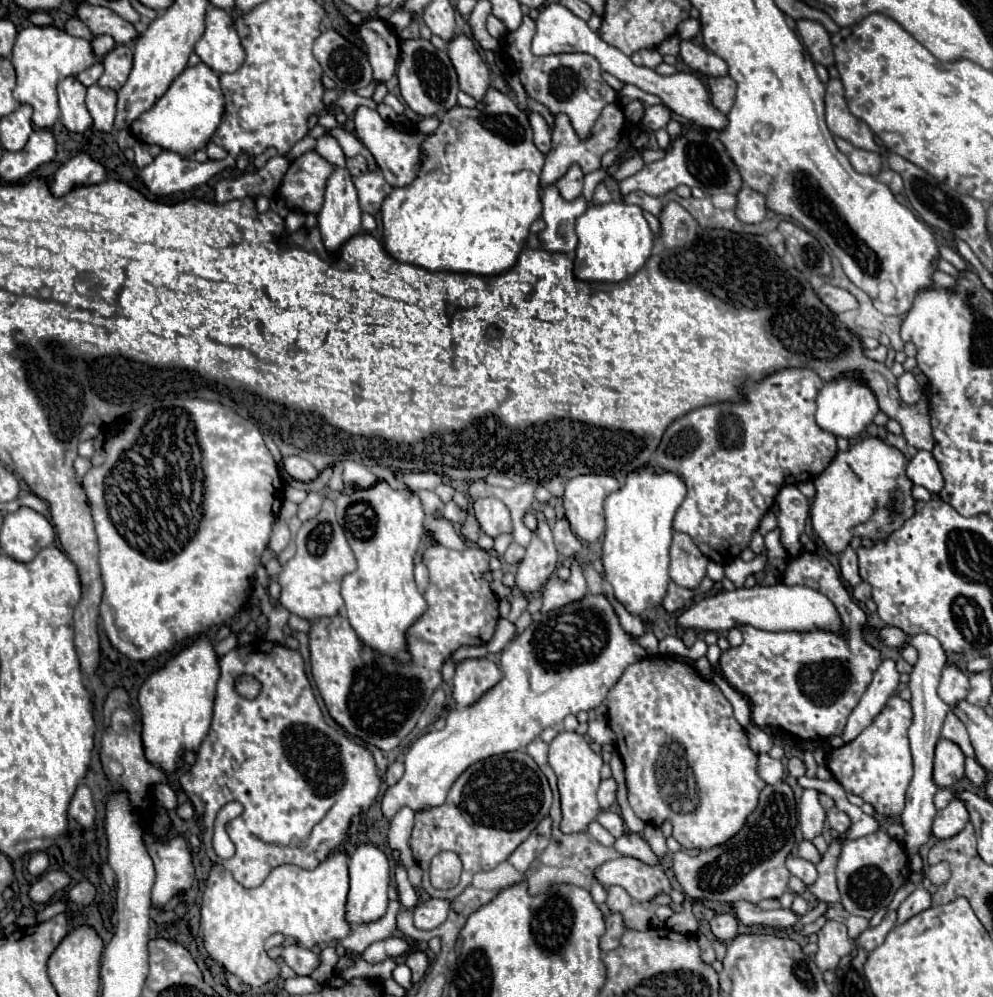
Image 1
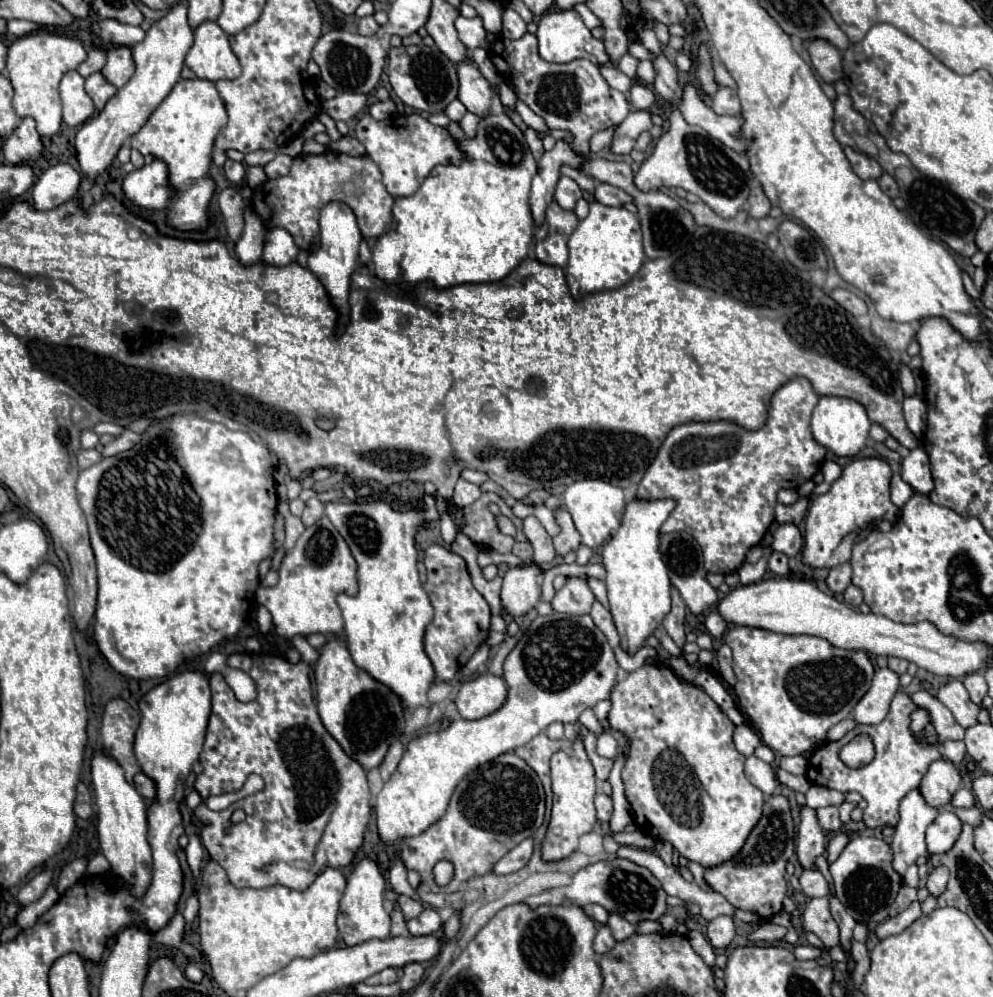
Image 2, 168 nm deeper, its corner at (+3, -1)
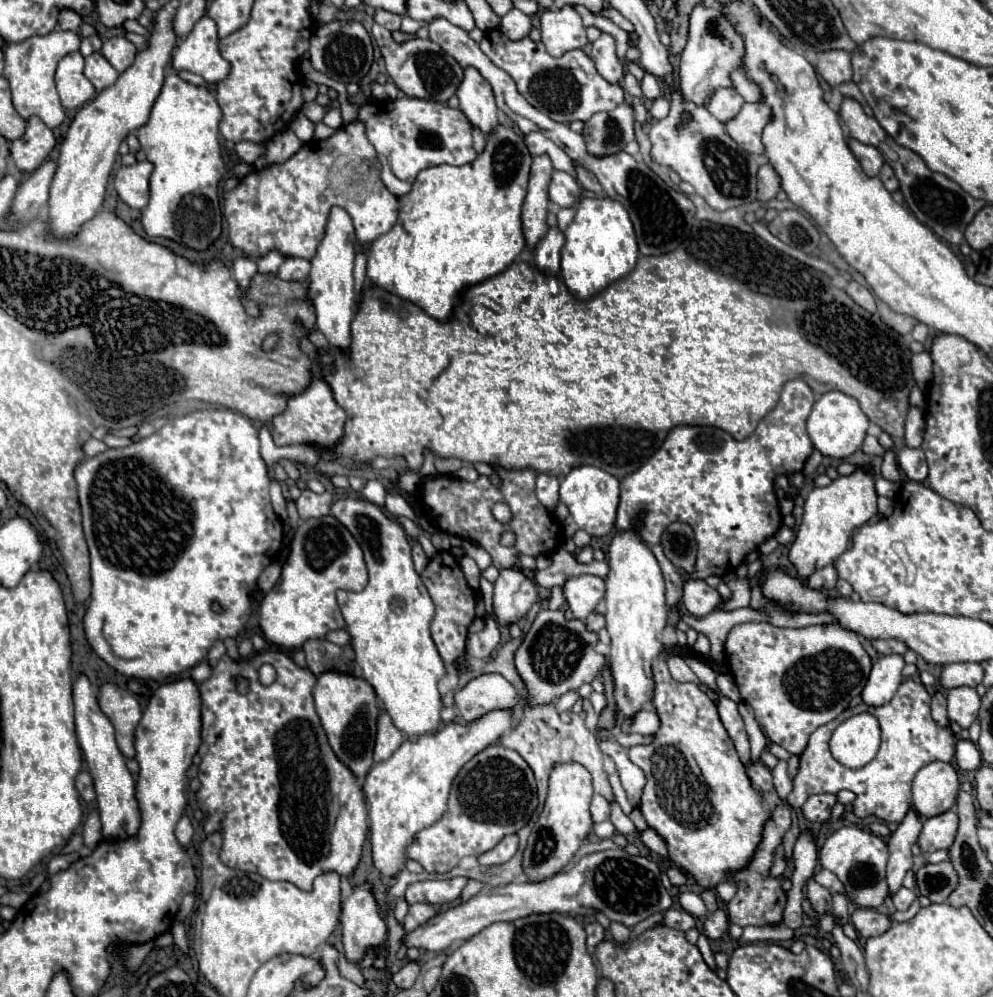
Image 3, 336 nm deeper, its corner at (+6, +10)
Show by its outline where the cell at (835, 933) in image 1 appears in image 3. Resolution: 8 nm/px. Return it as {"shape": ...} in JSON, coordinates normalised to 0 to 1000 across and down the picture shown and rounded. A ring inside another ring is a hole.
{"shape":[[[814,882],[814,886],[812,886],[812,900],[816,902],[818,910],[824,914],[824,920],[838,912],[836,894],[832,890],[826,890],[826,886],[822,886],[820,882]]]}

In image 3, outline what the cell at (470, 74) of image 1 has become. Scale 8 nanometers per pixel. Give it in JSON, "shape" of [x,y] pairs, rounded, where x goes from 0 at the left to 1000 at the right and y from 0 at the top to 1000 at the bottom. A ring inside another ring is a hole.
{"shape":[[[477,67],[467,71],[467,81],[459,95],[463,99],[463,111],[471,117],[475,127],[483,129],[487,135],[493,135],[504,125],[495,87]]]}

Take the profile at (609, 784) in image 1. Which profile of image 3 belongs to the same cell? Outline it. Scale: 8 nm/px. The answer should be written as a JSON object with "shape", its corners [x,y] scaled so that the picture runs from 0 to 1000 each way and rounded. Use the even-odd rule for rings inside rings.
{"shape":[[[598,797],[596,805],[594,805],[594,815],[596,815],[596,823],[604,825],[610,823],[614,819],[614,807],[606,797]]]}

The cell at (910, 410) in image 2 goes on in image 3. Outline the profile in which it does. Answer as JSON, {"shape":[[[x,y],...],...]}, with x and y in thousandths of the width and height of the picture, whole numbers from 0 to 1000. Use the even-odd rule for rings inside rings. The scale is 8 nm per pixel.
{"shape":[[[918,408],[912,420],[912,446],[914,448],[926,448],[931,438],[931,414],[924,408]]]}

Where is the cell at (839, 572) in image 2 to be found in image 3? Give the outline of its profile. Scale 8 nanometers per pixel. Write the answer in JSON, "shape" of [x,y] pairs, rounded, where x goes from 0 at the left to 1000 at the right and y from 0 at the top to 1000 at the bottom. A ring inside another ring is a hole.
{"shape":[[[838,567],[830,569],[830,571],[824,571],[820,577],[816,577],[814,581],[814,589],[816,591],[824,591],[824,593],[838,593],[840,587],[844,583],[844,577],[842,577],[842,571]]]}

